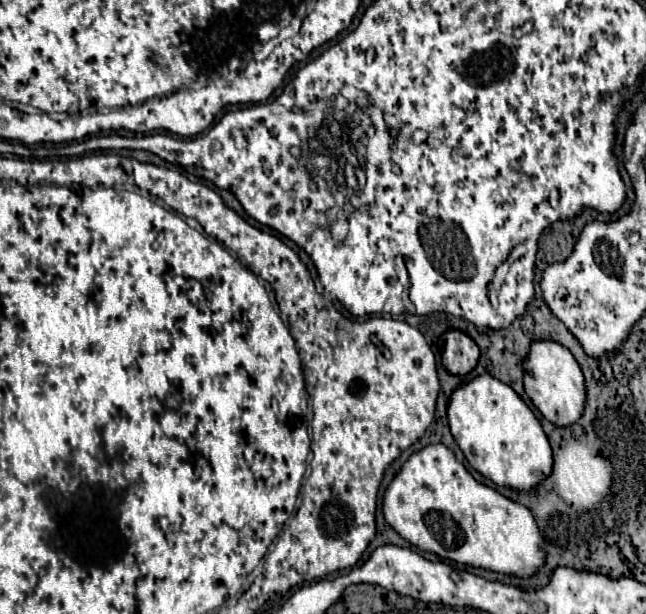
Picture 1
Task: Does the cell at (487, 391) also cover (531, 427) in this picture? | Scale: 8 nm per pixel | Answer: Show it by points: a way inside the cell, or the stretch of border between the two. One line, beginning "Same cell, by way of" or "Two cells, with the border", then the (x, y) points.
Same cell, by way of (493, 414), (528, 434)

